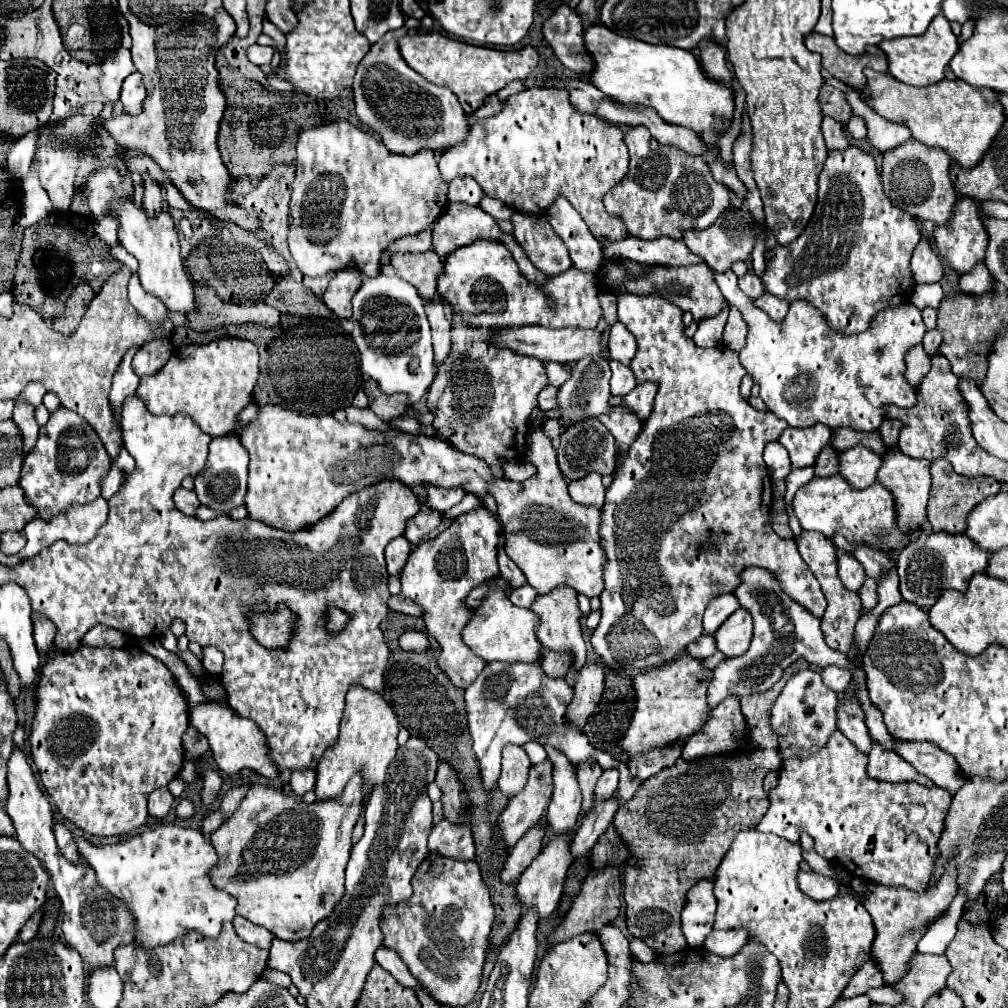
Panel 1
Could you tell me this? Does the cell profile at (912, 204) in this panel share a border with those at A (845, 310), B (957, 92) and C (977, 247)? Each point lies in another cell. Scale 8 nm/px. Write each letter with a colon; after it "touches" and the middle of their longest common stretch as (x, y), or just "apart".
A: touches (891, 202)
B: touches (933, 146)
C: touches (951, 214)

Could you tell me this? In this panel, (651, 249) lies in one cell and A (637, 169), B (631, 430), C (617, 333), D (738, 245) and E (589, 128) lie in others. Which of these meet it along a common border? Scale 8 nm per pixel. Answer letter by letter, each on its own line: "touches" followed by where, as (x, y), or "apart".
A: touches (655, 238)
B: apart
C: apart
D: touches (692, 252)
E: touches (617, 240)

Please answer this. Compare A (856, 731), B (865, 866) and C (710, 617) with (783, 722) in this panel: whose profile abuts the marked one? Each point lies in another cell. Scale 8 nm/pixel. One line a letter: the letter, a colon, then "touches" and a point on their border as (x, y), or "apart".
A: touches (837, 716)
B: touches (815, 752)
C: apart

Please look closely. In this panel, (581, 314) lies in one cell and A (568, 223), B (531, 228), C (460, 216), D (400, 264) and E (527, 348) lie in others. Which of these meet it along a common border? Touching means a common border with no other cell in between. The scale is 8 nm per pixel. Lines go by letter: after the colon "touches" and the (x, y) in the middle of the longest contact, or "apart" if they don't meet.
A: touches (582, 269)
B: touches (560, 273)
C: touches (510, 254)
D: touches (438, 277)
E: touches (530, 325)

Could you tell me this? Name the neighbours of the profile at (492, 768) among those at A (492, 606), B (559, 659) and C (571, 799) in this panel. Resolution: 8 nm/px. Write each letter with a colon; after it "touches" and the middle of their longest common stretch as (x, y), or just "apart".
A: touches (514, 662)
B: touches (546, 672)
C: touches (563, 753)

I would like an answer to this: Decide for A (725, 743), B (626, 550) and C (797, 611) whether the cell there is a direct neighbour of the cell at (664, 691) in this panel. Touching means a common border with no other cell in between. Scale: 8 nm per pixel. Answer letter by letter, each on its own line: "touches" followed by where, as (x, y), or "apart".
A: touches (702, 726)
B: touches (659, 666)
C: touches (706, 692)

